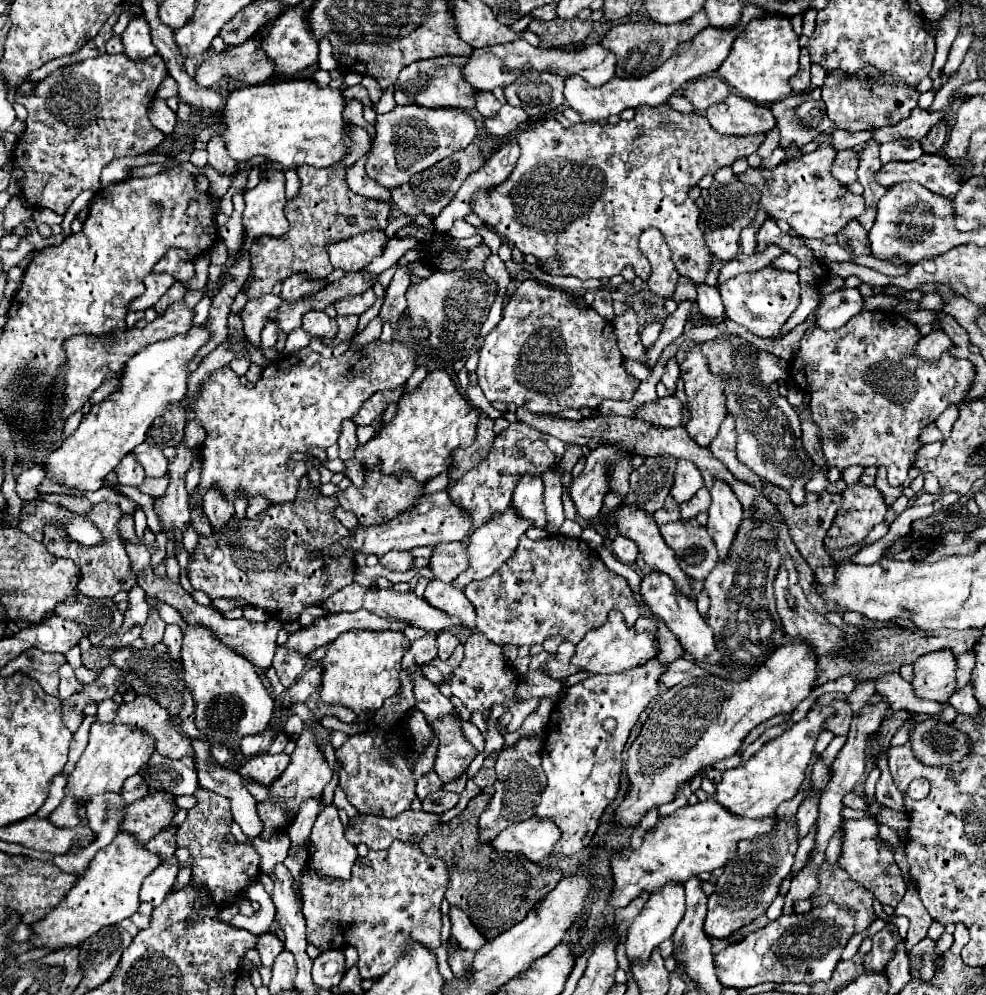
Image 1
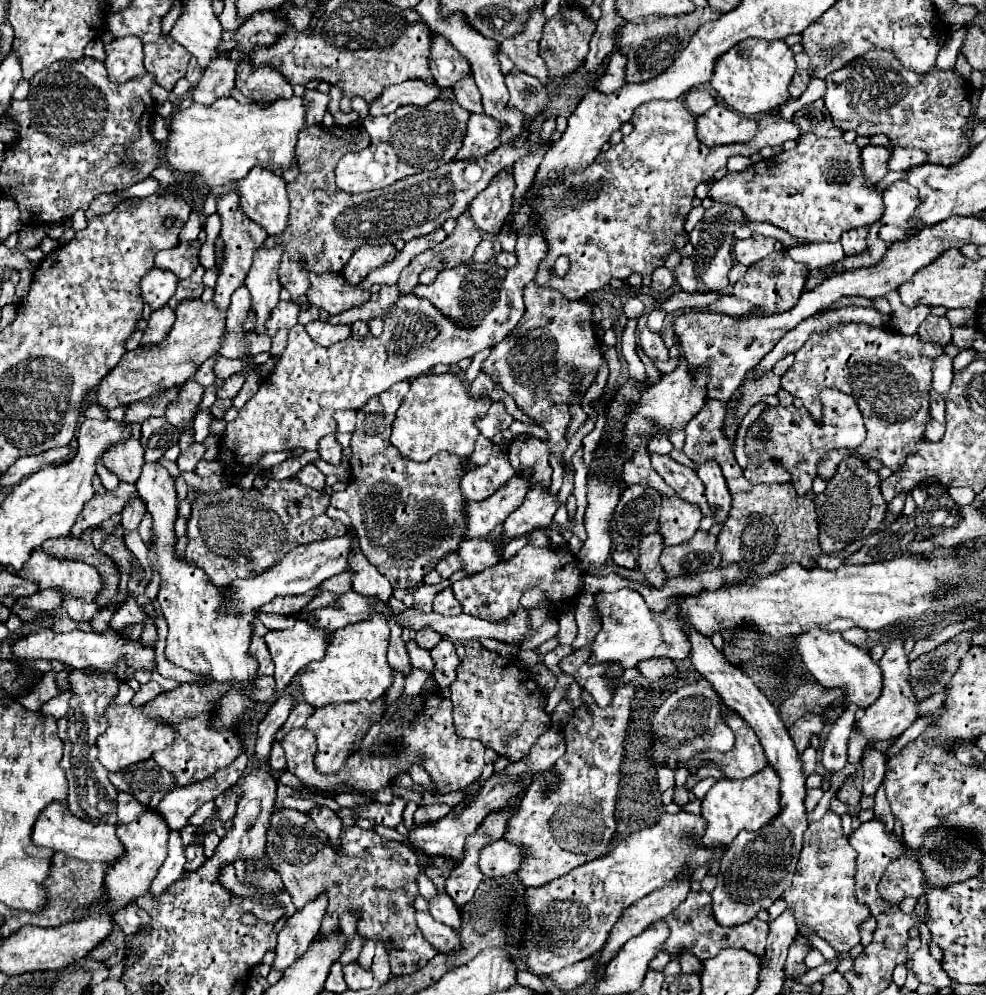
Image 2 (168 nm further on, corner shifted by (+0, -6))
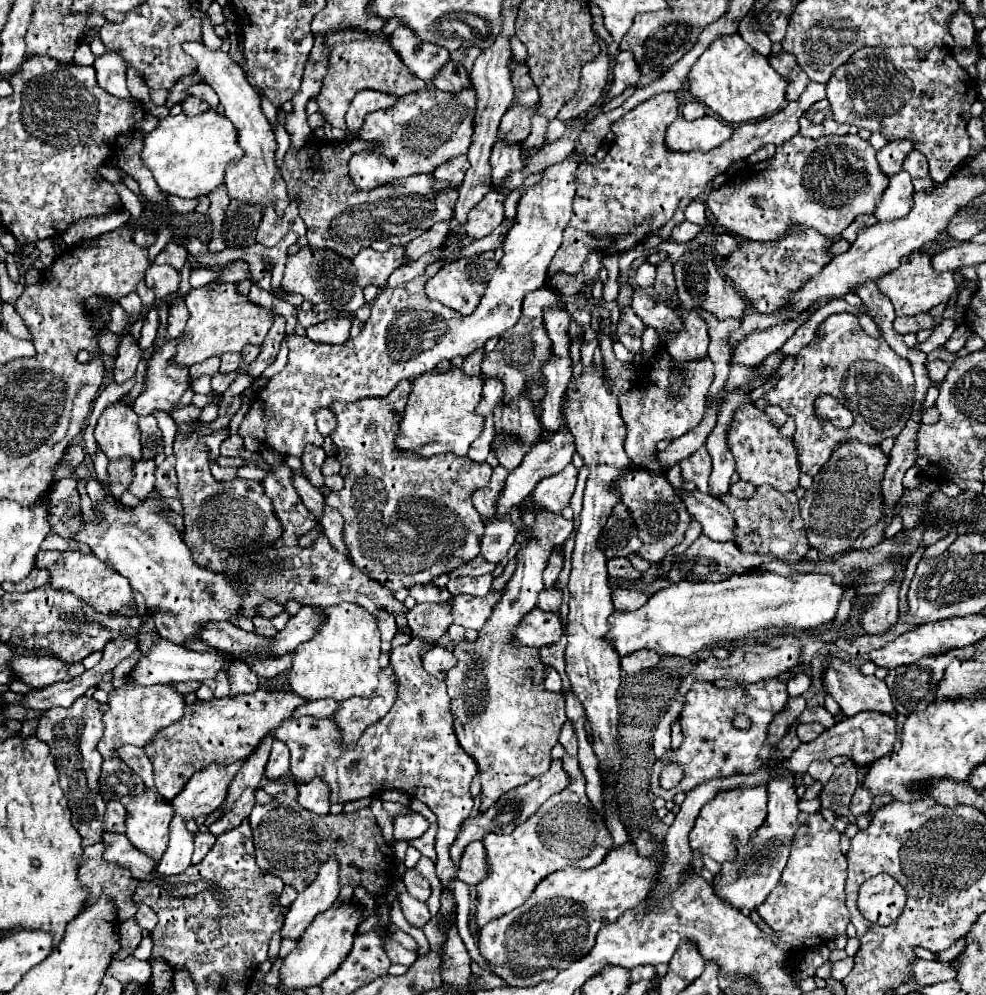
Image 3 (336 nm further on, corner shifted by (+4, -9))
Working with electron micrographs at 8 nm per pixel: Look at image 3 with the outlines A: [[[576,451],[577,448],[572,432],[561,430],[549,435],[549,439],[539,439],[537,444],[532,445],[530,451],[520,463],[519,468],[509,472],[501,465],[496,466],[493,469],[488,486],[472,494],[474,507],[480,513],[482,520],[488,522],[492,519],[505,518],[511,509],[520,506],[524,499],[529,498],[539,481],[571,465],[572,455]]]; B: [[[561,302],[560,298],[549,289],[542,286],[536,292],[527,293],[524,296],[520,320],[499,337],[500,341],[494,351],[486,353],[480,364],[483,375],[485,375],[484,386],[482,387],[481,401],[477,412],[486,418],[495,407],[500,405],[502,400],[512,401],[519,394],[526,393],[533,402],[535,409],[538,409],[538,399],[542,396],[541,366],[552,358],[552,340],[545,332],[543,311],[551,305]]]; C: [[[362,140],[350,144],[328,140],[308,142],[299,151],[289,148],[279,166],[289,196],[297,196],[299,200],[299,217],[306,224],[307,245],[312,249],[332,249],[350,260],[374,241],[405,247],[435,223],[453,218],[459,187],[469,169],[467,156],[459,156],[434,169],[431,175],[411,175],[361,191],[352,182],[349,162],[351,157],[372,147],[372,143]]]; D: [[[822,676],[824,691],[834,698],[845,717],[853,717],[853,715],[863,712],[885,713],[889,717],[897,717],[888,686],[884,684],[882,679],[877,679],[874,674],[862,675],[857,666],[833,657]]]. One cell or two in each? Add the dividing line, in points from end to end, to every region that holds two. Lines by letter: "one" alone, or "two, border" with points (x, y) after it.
A: two, border (509, 472), (504, 481), (503, 489), (495, 503), (496, 512), (492, 518)
B: two, border (485, 377), (498, 377), (502, 381), (503, 399)
C: two, border (431, 175), (432, 189), (437, 193), (453, 187), (458, 188)
D: one

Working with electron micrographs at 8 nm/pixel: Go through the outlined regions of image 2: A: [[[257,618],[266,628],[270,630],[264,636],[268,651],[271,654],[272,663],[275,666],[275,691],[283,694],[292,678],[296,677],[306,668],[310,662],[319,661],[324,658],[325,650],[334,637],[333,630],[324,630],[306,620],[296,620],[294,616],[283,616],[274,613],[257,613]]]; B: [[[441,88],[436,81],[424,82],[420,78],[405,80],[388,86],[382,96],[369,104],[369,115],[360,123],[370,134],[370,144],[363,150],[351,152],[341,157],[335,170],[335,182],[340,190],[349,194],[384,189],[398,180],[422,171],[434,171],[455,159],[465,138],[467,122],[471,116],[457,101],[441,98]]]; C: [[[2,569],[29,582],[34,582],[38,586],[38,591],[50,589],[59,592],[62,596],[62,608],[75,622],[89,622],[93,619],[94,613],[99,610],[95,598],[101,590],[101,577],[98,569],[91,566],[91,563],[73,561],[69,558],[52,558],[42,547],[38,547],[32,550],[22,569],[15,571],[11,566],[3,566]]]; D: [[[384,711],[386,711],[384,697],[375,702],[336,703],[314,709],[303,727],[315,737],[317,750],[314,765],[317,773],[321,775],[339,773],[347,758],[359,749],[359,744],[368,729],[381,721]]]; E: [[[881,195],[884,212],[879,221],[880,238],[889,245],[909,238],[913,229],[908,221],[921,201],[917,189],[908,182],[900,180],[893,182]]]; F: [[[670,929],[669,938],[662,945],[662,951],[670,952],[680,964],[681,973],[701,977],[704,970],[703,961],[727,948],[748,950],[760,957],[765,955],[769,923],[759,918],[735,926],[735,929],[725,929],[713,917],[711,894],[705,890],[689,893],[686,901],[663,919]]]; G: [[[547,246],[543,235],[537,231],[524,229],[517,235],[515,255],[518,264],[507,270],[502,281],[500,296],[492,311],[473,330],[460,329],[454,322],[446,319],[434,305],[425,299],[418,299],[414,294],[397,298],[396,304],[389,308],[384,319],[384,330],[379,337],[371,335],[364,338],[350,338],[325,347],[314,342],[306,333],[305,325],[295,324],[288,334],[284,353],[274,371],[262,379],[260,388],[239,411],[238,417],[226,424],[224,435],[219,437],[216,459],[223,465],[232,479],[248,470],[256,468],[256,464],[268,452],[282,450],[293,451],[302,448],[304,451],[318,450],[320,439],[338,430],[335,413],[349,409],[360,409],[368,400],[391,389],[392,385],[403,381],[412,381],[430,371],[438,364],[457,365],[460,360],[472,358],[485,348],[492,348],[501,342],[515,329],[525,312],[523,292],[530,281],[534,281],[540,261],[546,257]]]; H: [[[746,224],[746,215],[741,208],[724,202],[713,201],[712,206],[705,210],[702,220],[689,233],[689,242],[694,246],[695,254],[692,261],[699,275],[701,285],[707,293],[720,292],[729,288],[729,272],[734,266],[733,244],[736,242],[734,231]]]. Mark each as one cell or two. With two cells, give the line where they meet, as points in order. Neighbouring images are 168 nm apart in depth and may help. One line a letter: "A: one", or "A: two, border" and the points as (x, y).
A: two, border (298, 621), (287, 628), (272, 629), (270, 631)
B: two, border (440, 98), (438, 97), (426, 105), (400, 105), (394, 111), (384, 115), (369, 115)
C: one
D: one
E: one
F: two, border (674, 955), (680, 947), (685, 947), (703, 960)
G: one
H: one

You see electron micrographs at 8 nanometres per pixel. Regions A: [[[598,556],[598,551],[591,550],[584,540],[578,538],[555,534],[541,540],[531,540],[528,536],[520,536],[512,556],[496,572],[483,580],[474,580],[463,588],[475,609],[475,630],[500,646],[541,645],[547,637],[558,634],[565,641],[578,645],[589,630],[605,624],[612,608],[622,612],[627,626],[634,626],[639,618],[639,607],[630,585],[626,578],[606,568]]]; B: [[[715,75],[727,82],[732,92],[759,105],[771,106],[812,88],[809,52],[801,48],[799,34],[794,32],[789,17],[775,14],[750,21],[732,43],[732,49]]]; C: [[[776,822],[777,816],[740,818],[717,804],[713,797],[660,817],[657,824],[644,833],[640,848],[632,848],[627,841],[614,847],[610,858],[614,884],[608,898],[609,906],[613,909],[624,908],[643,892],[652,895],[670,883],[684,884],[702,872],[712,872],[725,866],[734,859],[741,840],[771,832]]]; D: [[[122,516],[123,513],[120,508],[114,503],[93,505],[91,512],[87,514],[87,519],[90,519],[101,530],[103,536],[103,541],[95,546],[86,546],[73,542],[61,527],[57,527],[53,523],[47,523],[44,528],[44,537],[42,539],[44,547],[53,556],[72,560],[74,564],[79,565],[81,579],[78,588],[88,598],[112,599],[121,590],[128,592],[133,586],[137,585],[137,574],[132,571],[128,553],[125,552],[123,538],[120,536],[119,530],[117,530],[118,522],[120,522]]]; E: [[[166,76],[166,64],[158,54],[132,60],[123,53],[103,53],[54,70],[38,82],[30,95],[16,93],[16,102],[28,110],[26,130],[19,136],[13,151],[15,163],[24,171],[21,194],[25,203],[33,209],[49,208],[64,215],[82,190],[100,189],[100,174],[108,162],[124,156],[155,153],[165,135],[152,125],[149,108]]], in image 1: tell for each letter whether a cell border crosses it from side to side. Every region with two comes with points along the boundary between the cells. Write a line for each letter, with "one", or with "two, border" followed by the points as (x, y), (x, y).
A: one
B: two, border (801, 48), (799, 51), (798, 68), (788, 81), (793, 94)
C: one
D: one
E: one

